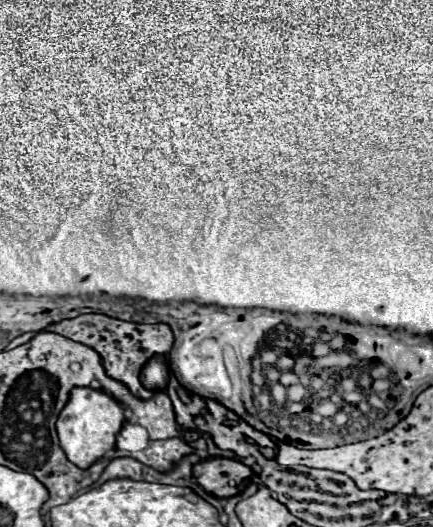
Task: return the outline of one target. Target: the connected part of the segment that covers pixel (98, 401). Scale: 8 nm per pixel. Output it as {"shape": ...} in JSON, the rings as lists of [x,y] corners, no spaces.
{"shape":[[[73,388],[67,406],[59,414],[57,434],[59,434],[59,442],[67,458],[75,466],[85,470],[93,462],[97,462],[105,452],[115,448],[115,440],[123,424],[125,424],[123,408],[113,396],[101,390],[93,390],[93,388]]]}

